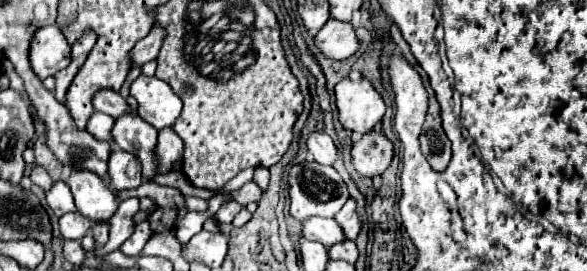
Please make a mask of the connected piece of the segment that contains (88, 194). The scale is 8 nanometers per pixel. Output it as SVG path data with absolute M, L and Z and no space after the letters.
M72 172L66 182L74 194L76 208L82 216L86 216L92 224L110 222L110 218L118 210L116 194L108 188L108 184L90 172Z

